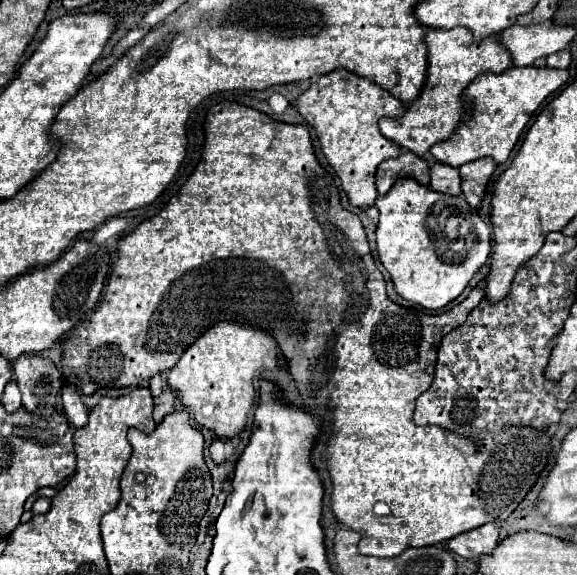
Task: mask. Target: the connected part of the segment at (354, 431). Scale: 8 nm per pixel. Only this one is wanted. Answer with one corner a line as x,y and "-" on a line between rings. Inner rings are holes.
223,102
223,104
217,104
209,110
207,122
205,122
205,132
207,132
207,140
203,146
203,158
201,158
197,170
191,174
191,178
183,184
179,194
173,196
169,200
167,208
163,208
157,216
141,222
131,234
127,234
125,238
119,240
119,260
117,260
117,264
107,280
103,302
99,302
97,310
91,314
91,318
85,324
81,324
75,332
71,332
65,338
63,362
61,362
65,382
79,386
83,394
93,394
105,386
111,386
111,388
139,386
141,382
153,378
155,374
171,370
179,362
181,354
201,334
205,334
211,326
215,326
221,320
261,328
263,332
271,334
277,340
283,356
287,358
291,376
293,376
295,386
299,390
299,396
303,400
303,408
307,408
311,412
325,412
331,418
333,430
331,430
329,442
325,444
325,464
327,464
327,470
329,470
329,476
333,482
331,510
341,524
345,524
351,530
355,530
357,534
361,534
359,554
379,556
379,558
395,558
411,546
419,548
419,546
441,544
441,542
445,542
457,534
463,534
467,530
479,528
479,526
489,524
489,522
505,520
517,508
517,504
525,498
525,494
533,486
535,478
543,470
547,456
549,456
549,448
551,448
549,434
547,432
537,434
529,428
515,428
515,430
509,428
503,434
485,436
483,438
485,442
483,440
469,442
469,438
451,434
439,426
415,426
411,420
411,414
415,408
415,398
421,392
425,392
433,382
435,356
437,356
437,346
439,346
441,338
447,332
451,332
455,326
461,326
465,322
467,314
483,300
481,286
473,288
471,294
461,304
453,306
447,312
433,314
433,316
423,312
423,310
397,306
385,294
385,280
373,262
361,220
353,212
349,212
341,206
339,190
337,190
333,178
319,166
315,152
313,152
309,130
305,126
277,122
271,116
267,116
255,108
249,108
249,106
243,106
237,102
-
465,468
471,468
471,472
475,476
473,484
463,482

